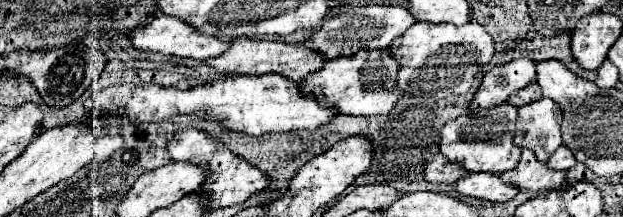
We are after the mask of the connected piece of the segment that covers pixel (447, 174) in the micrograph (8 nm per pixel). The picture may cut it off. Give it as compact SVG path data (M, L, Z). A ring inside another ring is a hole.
M438 153L434 155L426 165L424 165L424 179L428 183L456 183L466 171L458 165L458 163L450 163L450 161L444 161L444 157Z

